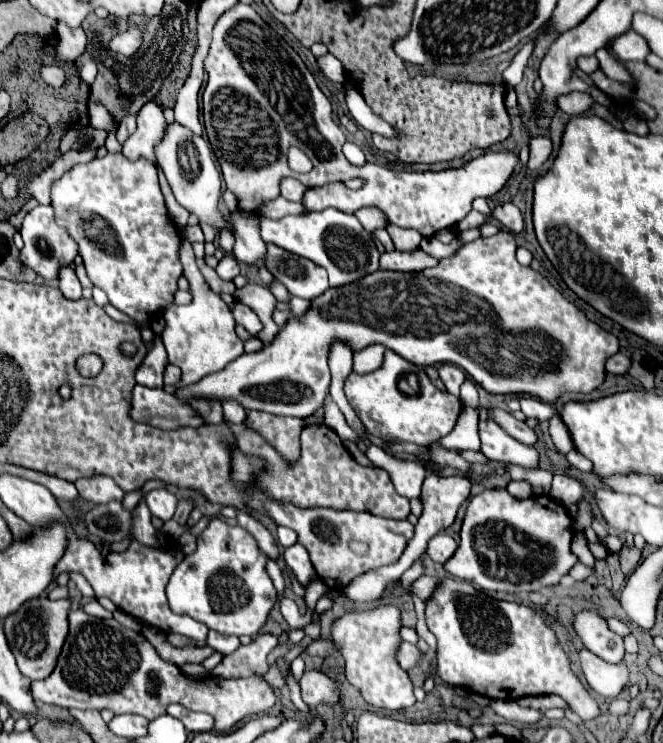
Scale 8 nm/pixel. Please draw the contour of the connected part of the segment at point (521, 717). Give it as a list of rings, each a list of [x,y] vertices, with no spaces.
[[[491,700],[489,704],[499,716],[503,716],[507,722],[527,722],[533,724],[541,718],[537,710],[529,710],[517,704],[517,700]]]

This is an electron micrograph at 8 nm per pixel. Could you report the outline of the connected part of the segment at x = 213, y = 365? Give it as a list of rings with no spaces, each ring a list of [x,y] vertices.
[[[187,240],[181,244],[181,264],[183,264],[183,276],[189,280],[193,300],[187,306],[169,306],[163,312],[165,330],[161,336],[169,354],[169,362],[183,370],[181,384],[189,386],[199,382],[203,376],[223,370],[229,362],[239,358],[243,354],[243,342],[235,334],[235,320],[231,316],[229,306],[221,300],[219,294],[215,294],[207,286],[205,278],[195,266],[195,254],[191,242]]]

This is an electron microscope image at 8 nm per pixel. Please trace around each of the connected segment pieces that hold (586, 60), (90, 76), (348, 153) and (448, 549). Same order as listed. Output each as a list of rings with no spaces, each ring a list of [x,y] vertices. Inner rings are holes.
[[[595,56],[581,57],[577,60],[577,66],[586,74],[591,74],[599,68],[599,60]]]
[[[85,52],[83,56],[79,56],[77,62],[83,62],[83,68],[81,68],[81,72],[79,72],[81,80],[83,80],[87,86],[91,86],[93,80],[95,80],[95,74],[97,74],[97,66],[95,66],[95,62],[87,56],[87,52]]]
[[[345,142],[343,154],[345,154],[345,158],[347,158],[351,164],[355,164],[355,166],[363,166],[363,164],[365,164],[365,154],[363,154],[361,148],[359,148],[357,144],[353,144],[353,142]]]
[[[439,532],[437,536],[433,536],[433,540],[429,540],[429,546],[427,546],[427,554],[431,556],[431,560],[441,564],[445,564],[455,554],[455,550],[457,550],[457,542],[445,532]]]

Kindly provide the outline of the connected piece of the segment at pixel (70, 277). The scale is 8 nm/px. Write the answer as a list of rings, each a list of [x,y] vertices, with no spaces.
[[[71,266],[61,268],[59,272],[59,290],[69,298],[69,300],[79,300],[81,298],[81,282],[75,276],[75,270]]]

